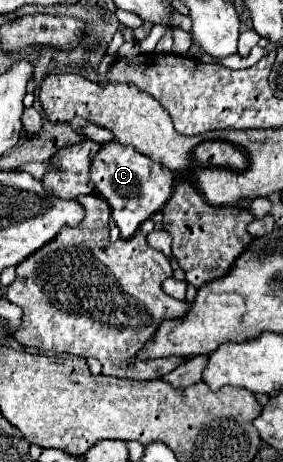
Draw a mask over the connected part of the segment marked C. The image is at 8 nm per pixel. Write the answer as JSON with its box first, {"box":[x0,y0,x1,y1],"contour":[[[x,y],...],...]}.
{"box":[89,141,177,239],"contour":[[[117,141],[101,145],[99,155],[95,155],[91,161],[89,177],[97,193],[111,205],[111,219],[117,223],[123,239],[133,237],[143,221],[151,219],[165,207],[165,203],[171,199],[177,179],[173,171],[167,171],[163,165],[149,161],[149,157],[143,157],[143,153],[137,149],[119,145]]]}

